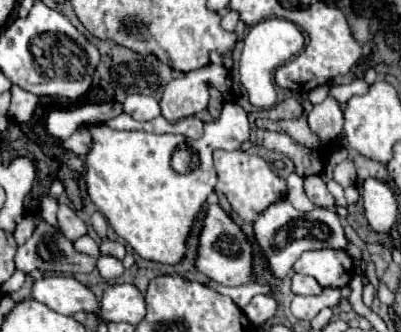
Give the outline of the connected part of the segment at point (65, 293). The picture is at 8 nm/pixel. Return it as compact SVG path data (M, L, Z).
M45 276L35 280L31 286L31 298L65 316L73 316L79 310L99 314L95 294L85 284L69 276Z

